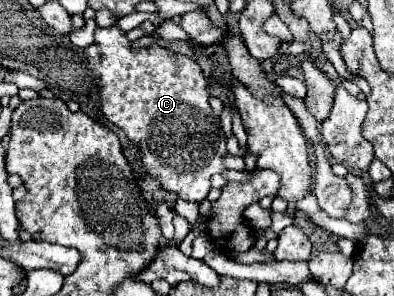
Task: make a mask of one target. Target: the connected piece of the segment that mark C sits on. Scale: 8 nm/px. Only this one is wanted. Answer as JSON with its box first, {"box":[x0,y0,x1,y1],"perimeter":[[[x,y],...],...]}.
{"box":[85,27,245,203],"perimeter":[[[117,27],[97,29],[95,41],[85,49],[85,53],[91,69],[99,77],[103,115],[111,123],[119,125],[127,133],[127,137],[139,147],[141,161],[147,167],[147,173],[161,179],[161,185],[167,191],[177,193],[185,201],[201,203],[207,198],[211,189],[211,181],[209,181],[211,175],[223,173],[225,169],[237,169],[237,171],[245,169],[243,157],[233,157],[225,149],[225,135],[221,123],[213,115],[209,105],[207,81],[193,59],[185,55],[177,55],[161,45],[151,45],[141,51],[129,51],[129,39],[125,37],[125,31]]]}

